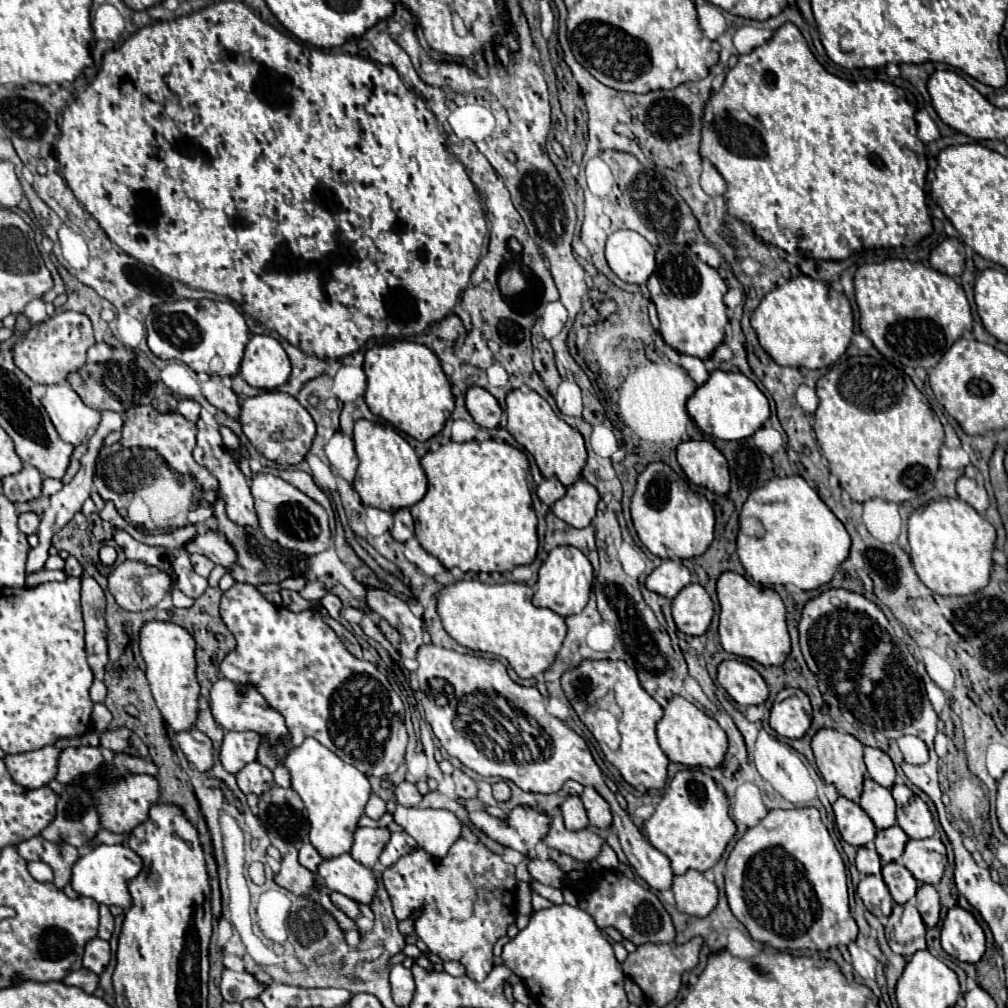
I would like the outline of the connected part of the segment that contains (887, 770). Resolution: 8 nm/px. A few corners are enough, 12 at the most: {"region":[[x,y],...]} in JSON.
{"region":[[866,747],[868,777],[890,789],[894,763],[884,751]]}

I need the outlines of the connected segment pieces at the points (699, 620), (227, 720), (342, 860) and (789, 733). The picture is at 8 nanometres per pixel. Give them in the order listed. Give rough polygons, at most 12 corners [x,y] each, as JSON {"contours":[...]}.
{"contours":[[[700,583],[672,599],[684,635],[704,635],[712,599]],[[226,677],[210,689],[214,721],[290,741],[284,717],[254,685]],[[342,853],[320,865],[320,877],[364,905],[376,893],[372,869]],[[782,689],[772,705],[770,727],[802,739],[812,725],[804,691]]]}

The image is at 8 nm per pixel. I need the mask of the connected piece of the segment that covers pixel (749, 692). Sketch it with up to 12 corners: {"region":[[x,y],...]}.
{"region":[[724,661],[718,683],[742,707],[762,705],[768,685],[742,661]]}

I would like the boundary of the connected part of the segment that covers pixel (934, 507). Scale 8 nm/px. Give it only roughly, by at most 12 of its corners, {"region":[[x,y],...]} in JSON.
{"region":[[960,499],[912,511],[920,581],[970,595],[990,581],[994,527]]}

